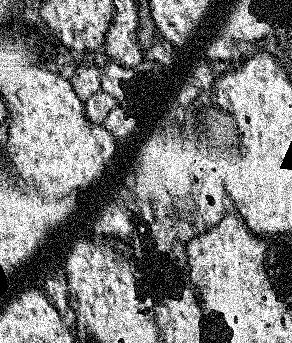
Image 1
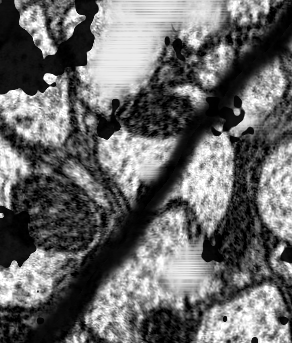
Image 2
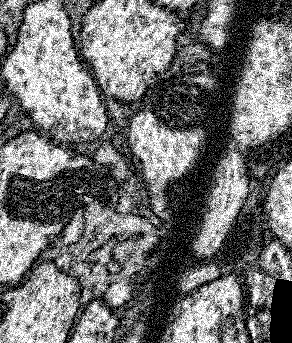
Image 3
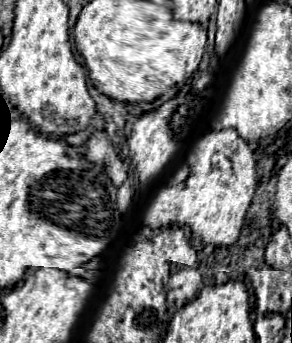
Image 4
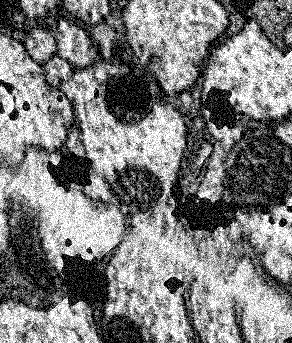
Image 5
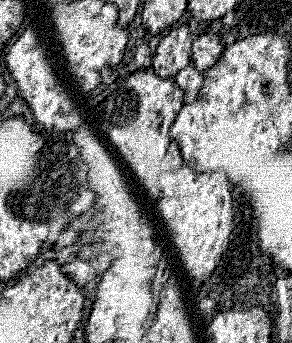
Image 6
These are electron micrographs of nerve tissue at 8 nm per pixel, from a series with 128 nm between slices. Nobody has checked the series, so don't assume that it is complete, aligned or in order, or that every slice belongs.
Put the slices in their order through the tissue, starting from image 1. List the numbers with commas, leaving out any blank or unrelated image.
1, 4, 3, 2, 5, 6

